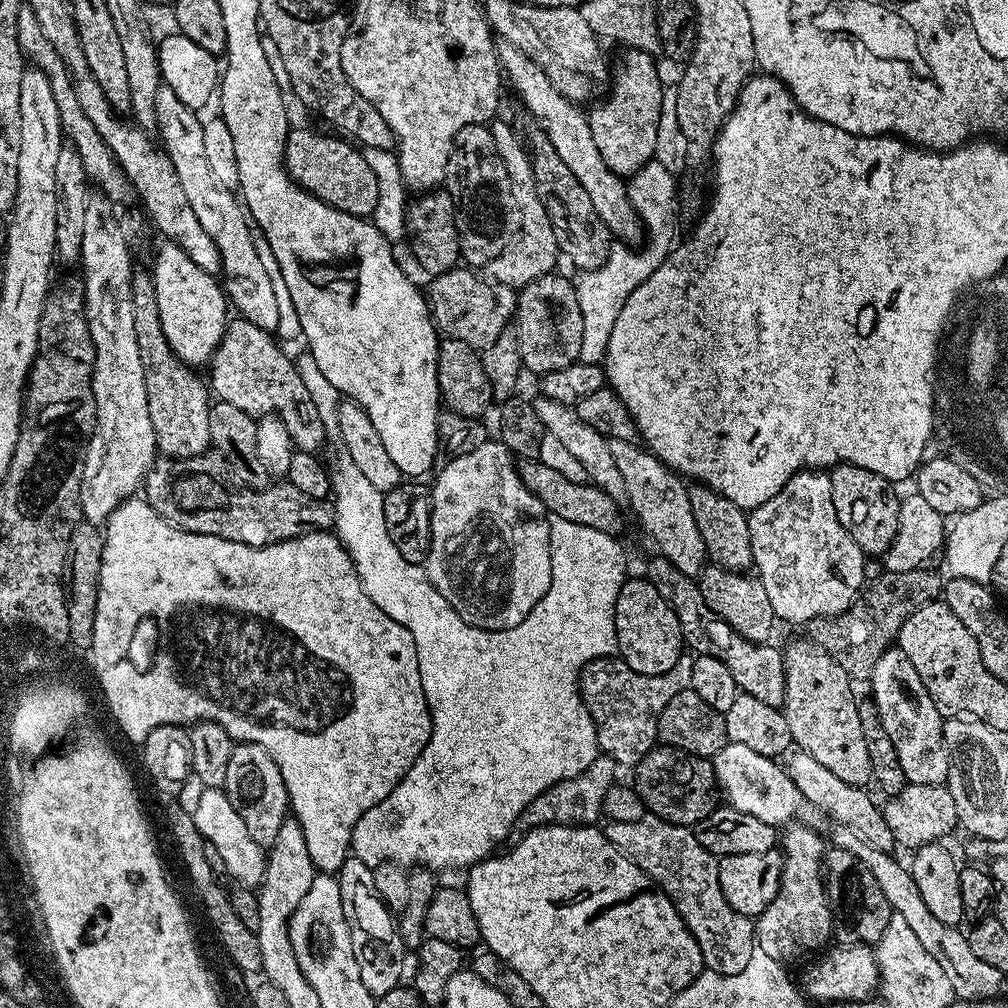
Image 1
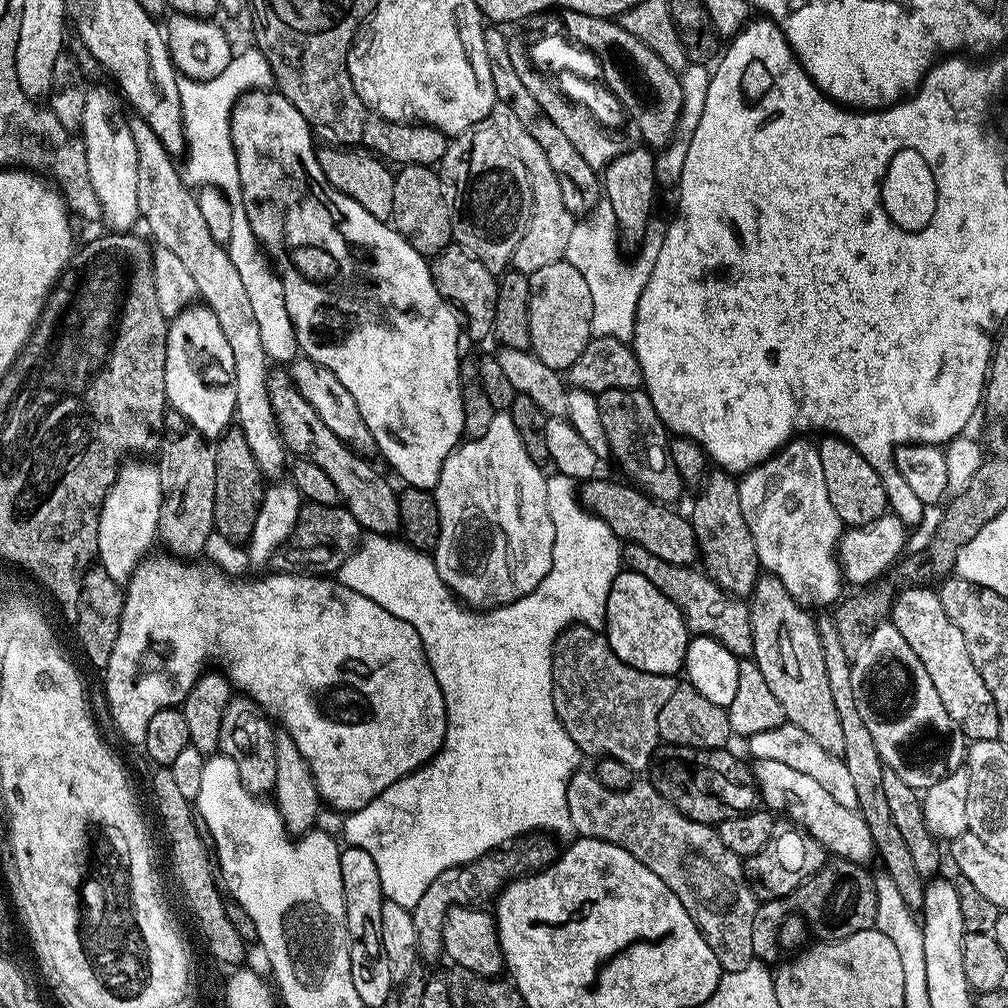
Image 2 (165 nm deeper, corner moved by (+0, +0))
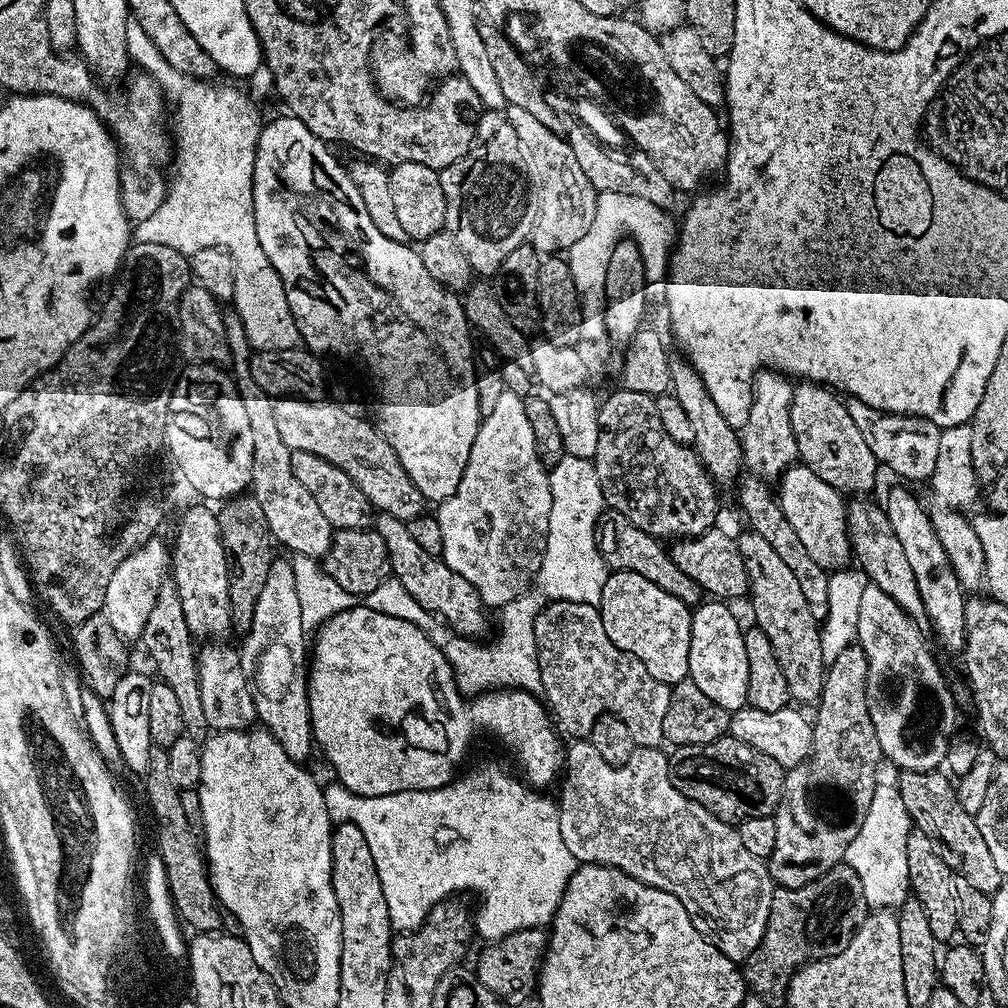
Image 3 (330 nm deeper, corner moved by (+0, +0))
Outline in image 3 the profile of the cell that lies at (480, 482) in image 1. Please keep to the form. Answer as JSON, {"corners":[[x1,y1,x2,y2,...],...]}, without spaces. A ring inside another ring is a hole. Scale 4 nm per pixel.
{"corners":[[505,390,493,412,481,419,458,490,450,498,439,501,437,508,440,509,434,512,438,526,442,526,442,559,450,570,462,574,474,586,486,606,491,600,501,600,506,605,525,595,540,574,552,505,548,473,549,469,542,466,534,450,534,430,530,430,530,421,526,418,524,398]]}

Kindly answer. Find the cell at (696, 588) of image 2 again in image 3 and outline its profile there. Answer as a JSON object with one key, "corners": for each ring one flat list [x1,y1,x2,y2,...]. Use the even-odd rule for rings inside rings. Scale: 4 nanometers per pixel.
{"corners":[[606,510,596,525,596,545,609,569,642,574,642,578,662,586,666,594,674,594,674,598,678,598,684,604,699,605,702,600,699,586,690,578,686,578,686,574,678,570,678,566,674,566,669,549,663,548,660,544,663,543,657,537,631,524,620,512]]}

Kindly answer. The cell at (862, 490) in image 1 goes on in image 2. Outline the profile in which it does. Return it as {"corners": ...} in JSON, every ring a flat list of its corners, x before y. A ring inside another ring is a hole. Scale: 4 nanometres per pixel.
{"corners":[[828,434,823,439,816,444,816,449,818,458,822,458,822,474,826,474,826,494,830,494,830,503,841,525,857,528,885,515,888,508,886,490,882,486,882,478,874,474,874,466,870,466,870,462,866,462,866,458,862,458,862,454,858,454,858,450,840,436]]}

